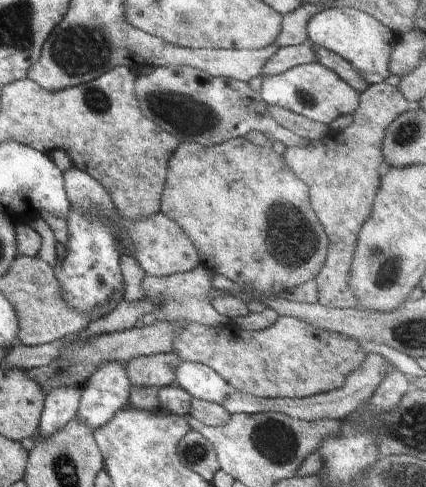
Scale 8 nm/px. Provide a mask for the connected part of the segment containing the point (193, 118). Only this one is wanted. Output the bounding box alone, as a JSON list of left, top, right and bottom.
[134,66,309,147]

